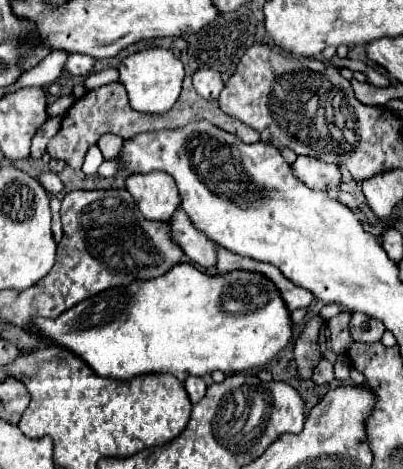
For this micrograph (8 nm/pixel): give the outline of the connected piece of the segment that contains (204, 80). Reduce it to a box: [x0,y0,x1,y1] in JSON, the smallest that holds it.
[192,69,224,99]

